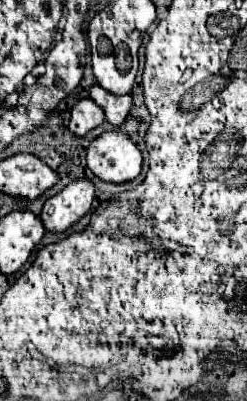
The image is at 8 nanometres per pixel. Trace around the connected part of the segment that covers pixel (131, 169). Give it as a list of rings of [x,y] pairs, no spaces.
[[[123,129],[101,133],[87,147],[87,167],[103,181],[125,183],[141,173],[143,153]]]

